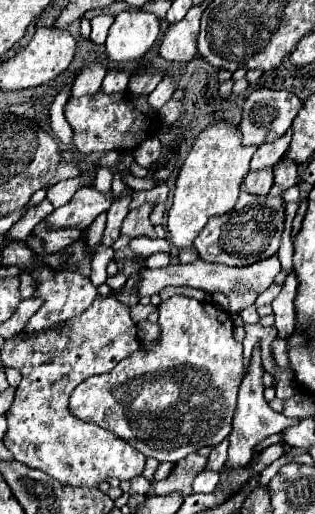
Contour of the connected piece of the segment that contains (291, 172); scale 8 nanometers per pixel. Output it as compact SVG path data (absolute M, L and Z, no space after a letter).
M278 164L274 166L274 186L270 196L284 198L284 192L298 184L298 166L296 164Z

